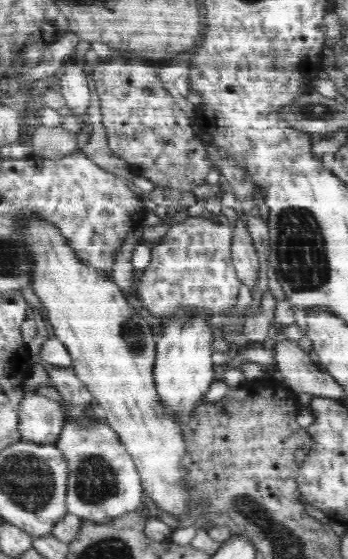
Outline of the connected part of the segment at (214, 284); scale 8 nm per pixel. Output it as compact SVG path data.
M200 216L188 217L178 224L173 224L158 244L153 245L150 266L143 270L140 284L136 286L134 296L142 302L150 315L157 318L169 319L177 312L206 313L216 316L230 312L237 302L240 279L231 257L231 240L233 228L231 225L214 223Z

